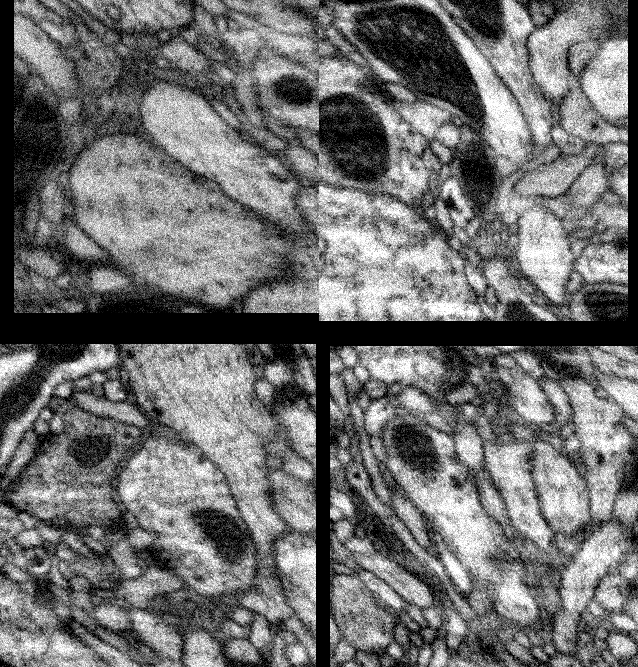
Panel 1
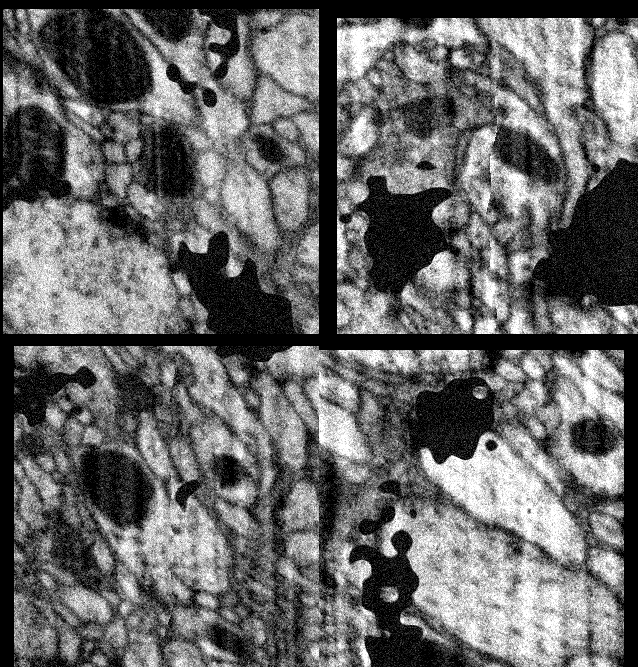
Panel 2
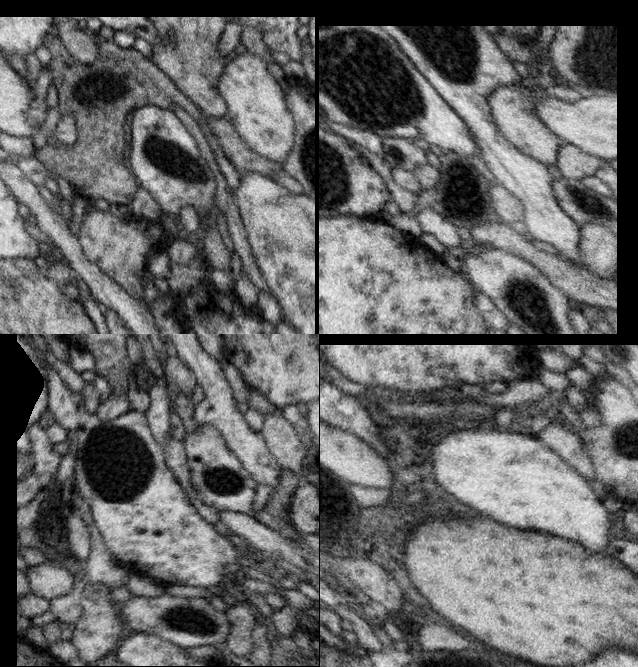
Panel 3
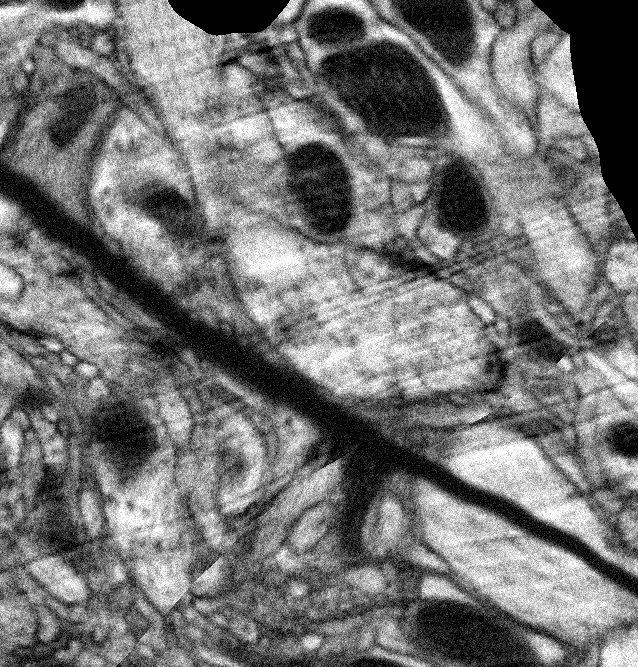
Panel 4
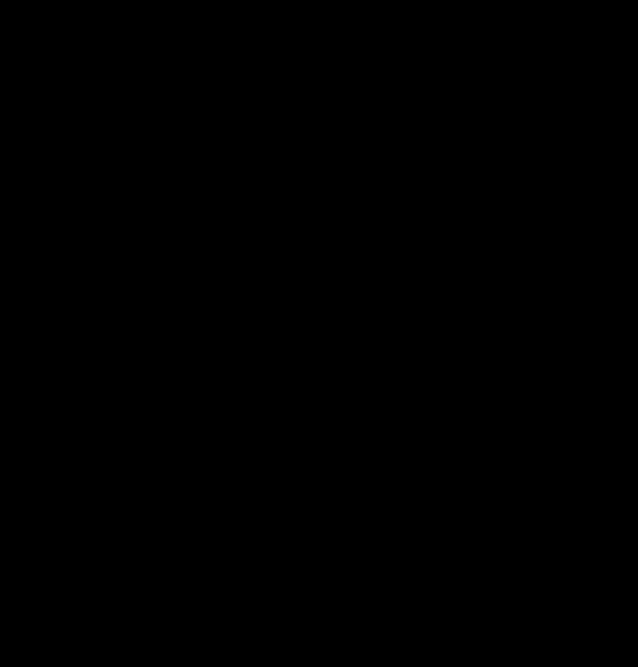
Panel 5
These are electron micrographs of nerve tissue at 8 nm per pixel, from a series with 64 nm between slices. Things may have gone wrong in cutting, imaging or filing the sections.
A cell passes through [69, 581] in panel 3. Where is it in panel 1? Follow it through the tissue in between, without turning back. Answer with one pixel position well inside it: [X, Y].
[410, 589]

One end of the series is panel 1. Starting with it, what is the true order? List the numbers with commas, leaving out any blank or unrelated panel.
1, 4, 2, 3

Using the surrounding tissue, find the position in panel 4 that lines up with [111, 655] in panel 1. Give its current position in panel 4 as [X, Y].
[135, 313]

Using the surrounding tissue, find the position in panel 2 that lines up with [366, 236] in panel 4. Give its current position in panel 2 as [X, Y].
[80, 190]

